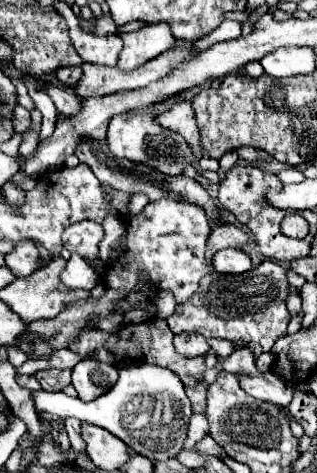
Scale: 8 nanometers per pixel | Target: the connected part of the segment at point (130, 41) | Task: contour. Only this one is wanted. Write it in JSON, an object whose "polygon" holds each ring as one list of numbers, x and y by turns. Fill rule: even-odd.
{"polygon":[[148,24,142,30,122,34,124,48,118,56,116,68,122,72,132,72,146,64,148,60,156,58,158,54,166,52,166,48,172,48,176,44,170,26,168,24]]}

